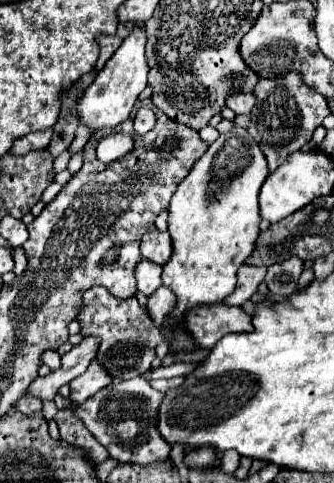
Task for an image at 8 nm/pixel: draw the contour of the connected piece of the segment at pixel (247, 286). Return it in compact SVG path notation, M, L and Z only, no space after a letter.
M246 264L240 266L236 288L230 296L226 296L224 304L240 306L246 300L250 300L250 296L258 290L258 284L264 280L264 274L266 274L266 268L262 268L262 266L246 266Z

